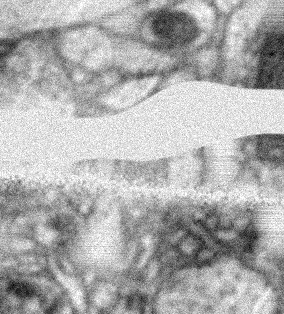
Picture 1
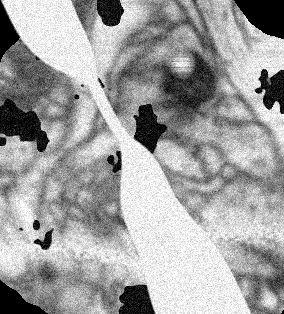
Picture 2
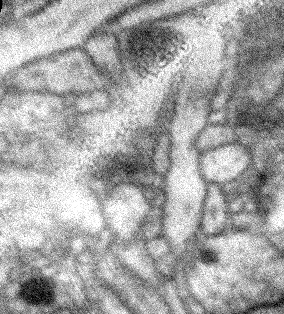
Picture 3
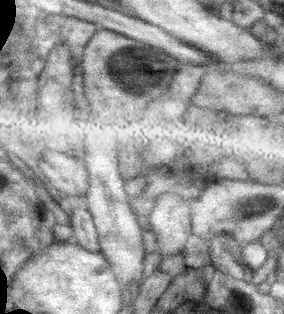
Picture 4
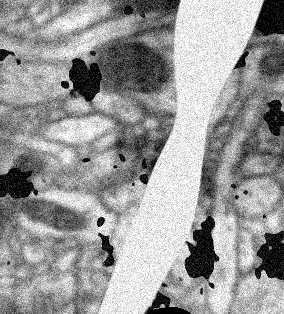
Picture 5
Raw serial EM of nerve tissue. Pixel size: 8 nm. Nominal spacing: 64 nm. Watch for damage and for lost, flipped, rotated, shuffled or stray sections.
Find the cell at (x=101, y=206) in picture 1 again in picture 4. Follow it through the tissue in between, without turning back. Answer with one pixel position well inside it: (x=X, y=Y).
(x=173, y=221)

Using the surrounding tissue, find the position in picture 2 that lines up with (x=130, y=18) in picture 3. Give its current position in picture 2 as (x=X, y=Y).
(x=222, y=71)

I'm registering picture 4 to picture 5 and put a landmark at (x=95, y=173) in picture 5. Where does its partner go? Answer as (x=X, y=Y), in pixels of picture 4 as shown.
(x=214, y=164)

